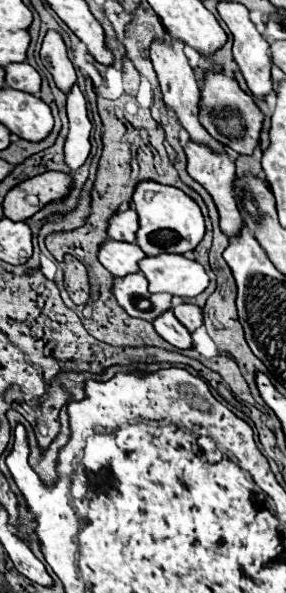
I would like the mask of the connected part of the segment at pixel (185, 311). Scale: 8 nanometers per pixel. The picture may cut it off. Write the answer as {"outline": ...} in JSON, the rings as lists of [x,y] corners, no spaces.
{"outline":[[[180,304],[180,306],[174,306],[174,316],[190,330],[194,332],[196,328],[202,326],[204,322],[204,314],[202,314],[202,308],[194,306],[194,304]]]}

